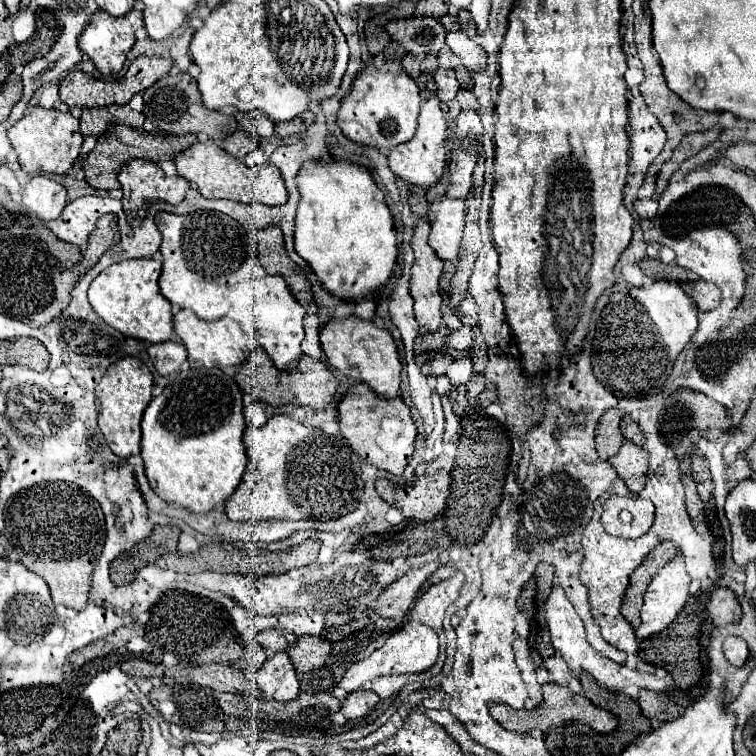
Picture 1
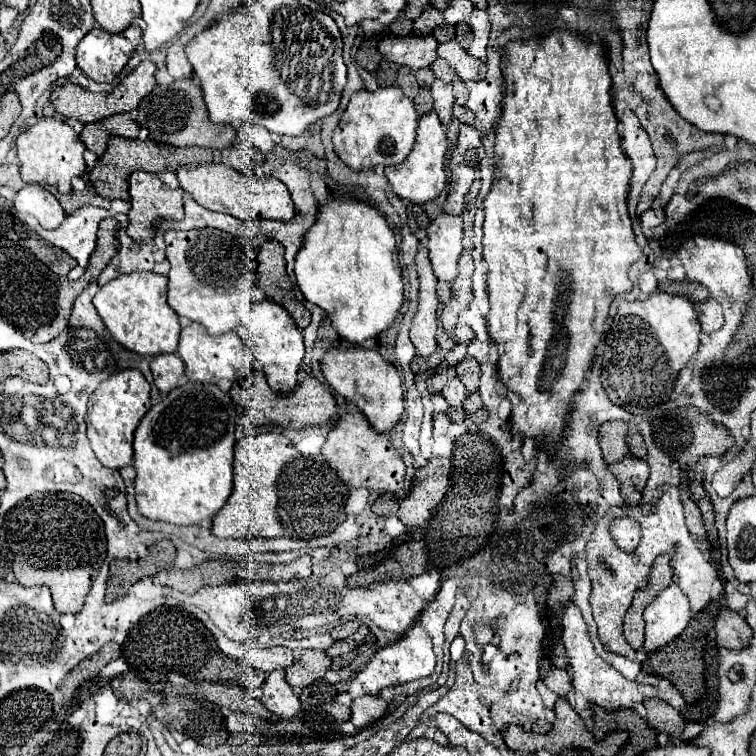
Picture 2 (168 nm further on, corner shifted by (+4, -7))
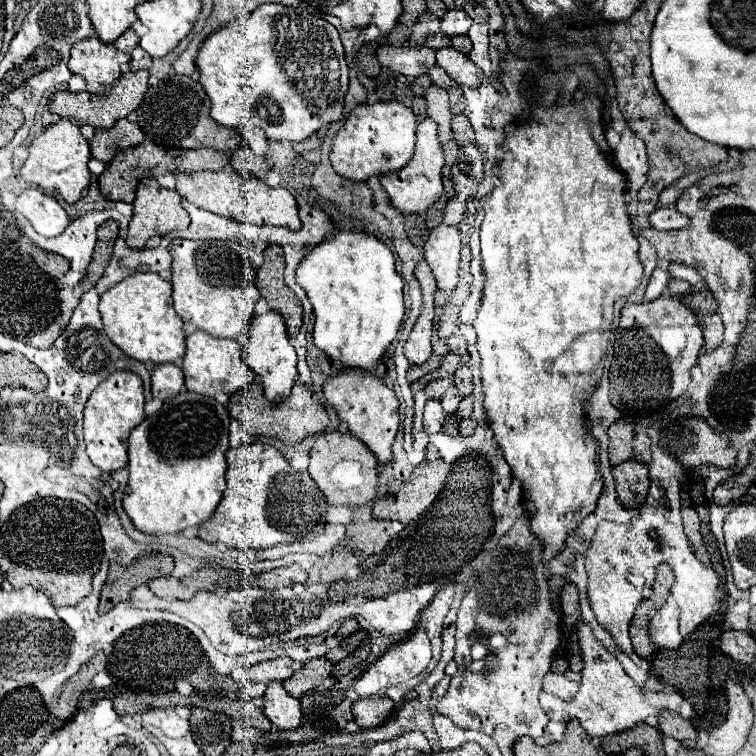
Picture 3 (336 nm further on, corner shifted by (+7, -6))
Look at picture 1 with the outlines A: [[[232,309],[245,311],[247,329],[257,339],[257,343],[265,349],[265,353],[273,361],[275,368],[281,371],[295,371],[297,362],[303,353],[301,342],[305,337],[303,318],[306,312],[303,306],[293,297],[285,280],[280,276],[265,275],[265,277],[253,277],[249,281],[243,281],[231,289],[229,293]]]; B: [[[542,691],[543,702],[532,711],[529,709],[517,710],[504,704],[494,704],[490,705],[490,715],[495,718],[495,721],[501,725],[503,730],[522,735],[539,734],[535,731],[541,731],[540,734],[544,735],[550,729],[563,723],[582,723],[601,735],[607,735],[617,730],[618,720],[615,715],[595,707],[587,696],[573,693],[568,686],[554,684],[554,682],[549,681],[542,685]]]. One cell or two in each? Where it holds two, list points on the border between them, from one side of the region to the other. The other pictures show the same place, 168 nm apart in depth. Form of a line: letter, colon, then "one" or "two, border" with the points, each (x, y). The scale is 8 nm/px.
A: one
B: one

